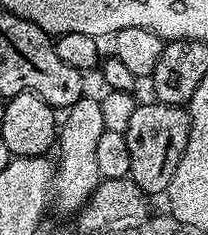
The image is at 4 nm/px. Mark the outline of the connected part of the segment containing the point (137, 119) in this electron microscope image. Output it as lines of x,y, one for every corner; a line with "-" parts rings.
139,103
134,109
132,118
128,118
128,130
125,132
128,142
128,154
132,157
132,170
129,179
134,181
142,192
147,194
165,193
166,187
172,182
172,174
176,174
176,166
180,166
180,158
184,154
184,146
188,146
190,133
190,113
185,107
176,104

